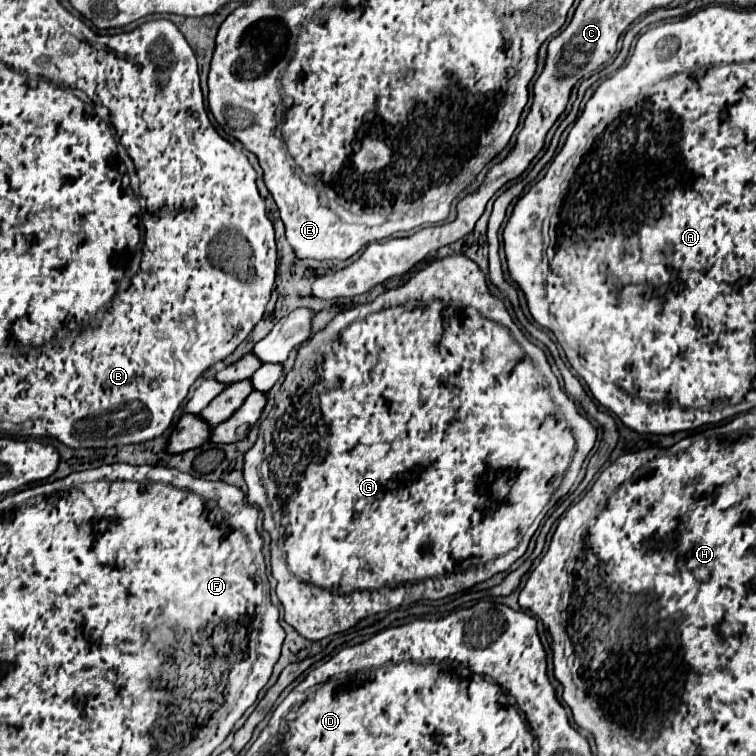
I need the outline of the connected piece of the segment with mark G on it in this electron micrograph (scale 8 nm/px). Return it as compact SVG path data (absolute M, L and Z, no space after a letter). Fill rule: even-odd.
M457 254L457 256L447 256L447 258L427 264L407 284L403 284L395 290L383 292L371 304L361 304L351 310L339 312L321 330L321 338L309 338L307 342L303 342L299 346L295 364L285 374L283 392L279 388L279 392L275 396L275 406L273 406L271 418L269 418L269 428L265 432L265 442L261 438L257 438L253 448L247 450L243 456L243 478L249 488L249 494L247 494L249 502L261 510L269 510L269 506L271 506L277 528L280 528L278 546L281 547L283 544L285 558L279 548L273 548L270 544L271 574L277 580L277 598L281 600L281 604L285 608L285 622L289 626L293 626L303 638L323 640L331 634L339 634L339 632L345 632L345 630L357 626L361 620L369 618L373 614L391 612L403 604L413 604L419 600L439 600L439 598L451 596L459 590L473 588L475 584L485 582L499 572L505 572L515 560L519 560L525 554L532 536L547 512L560 498L570 493L571 486L577 482L577 476L581 472L581 466L583 466L587 454L591 452L591 448L597 440L597 430L585 416L581 416L577 412L576 402L565 390L565 382L563 382L564 388L562 388L557 374L551 372L552 366L551 364L549 366L546 353L542 349L547 346L541 340L537 340L535 336L531 336L527 332L527 328L523 328L520 322L513 321L514 319L509 316L503 300L499 300L497 296L493 296L489 292L487 278L479 270L479 266L473 260ZM313 390L315 390L315 396L319 402L319 412L323 418L313 418Z

